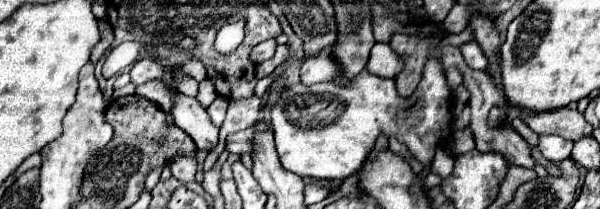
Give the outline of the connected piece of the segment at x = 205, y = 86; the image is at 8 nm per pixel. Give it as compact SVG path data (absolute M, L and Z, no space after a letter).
M204 79L204 81L200 83L200 89L198 89L196 99L198 99L202 105L210 105L216 97L218 97L218 93L216 93L212 81L210 81L210 79Z

